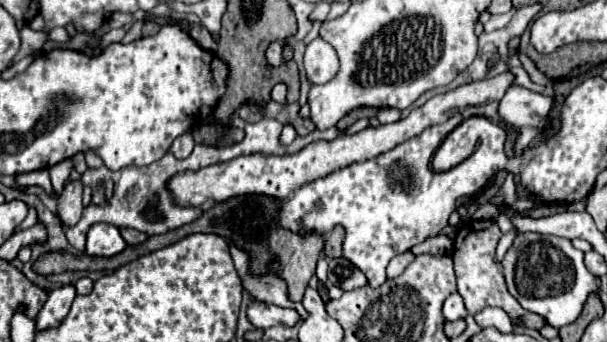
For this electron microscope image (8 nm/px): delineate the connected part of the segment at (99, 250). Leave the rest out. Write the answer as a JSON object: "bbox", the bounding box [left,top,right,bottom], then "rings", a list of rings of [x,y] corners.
{"bbox":[86,223,126,257],"rings":[[[96,223],[88,231],[86,253],[94,257],[114,257],[126,247],[120,229],[108,223]]]}

